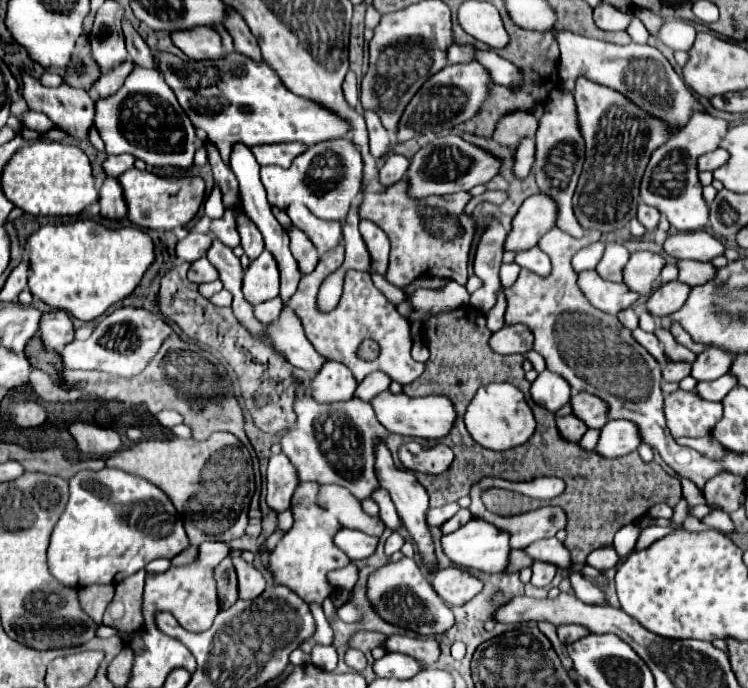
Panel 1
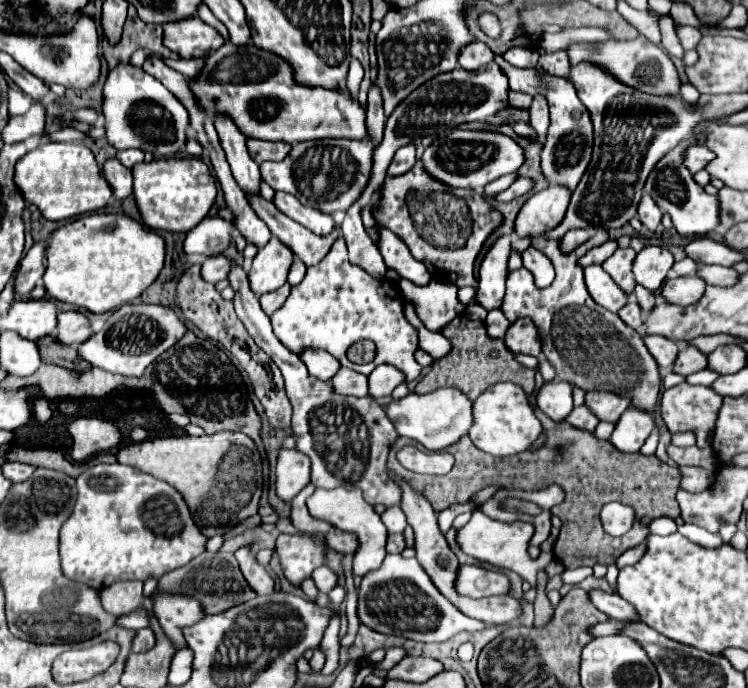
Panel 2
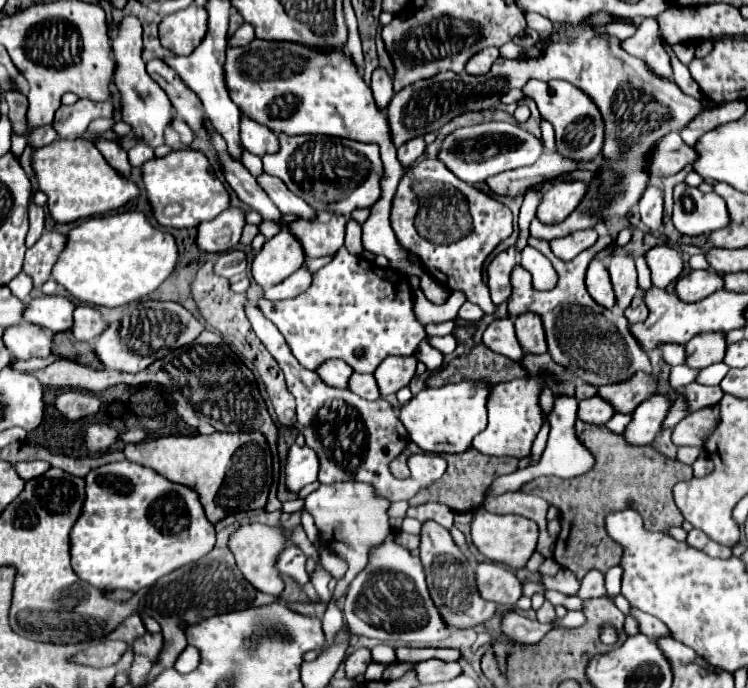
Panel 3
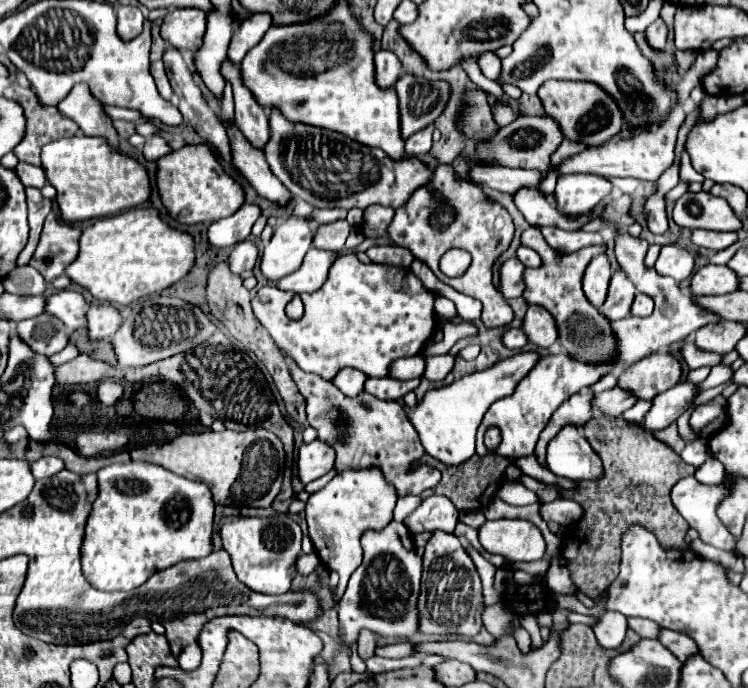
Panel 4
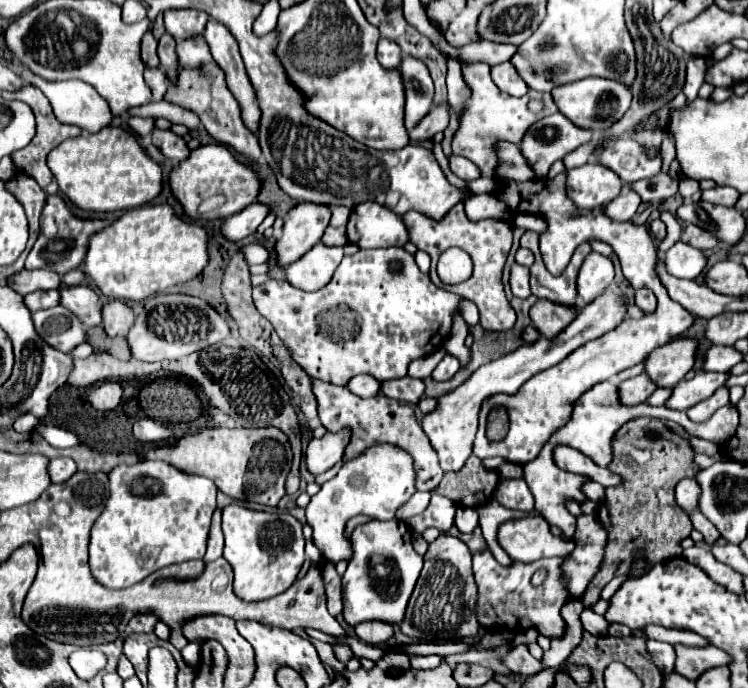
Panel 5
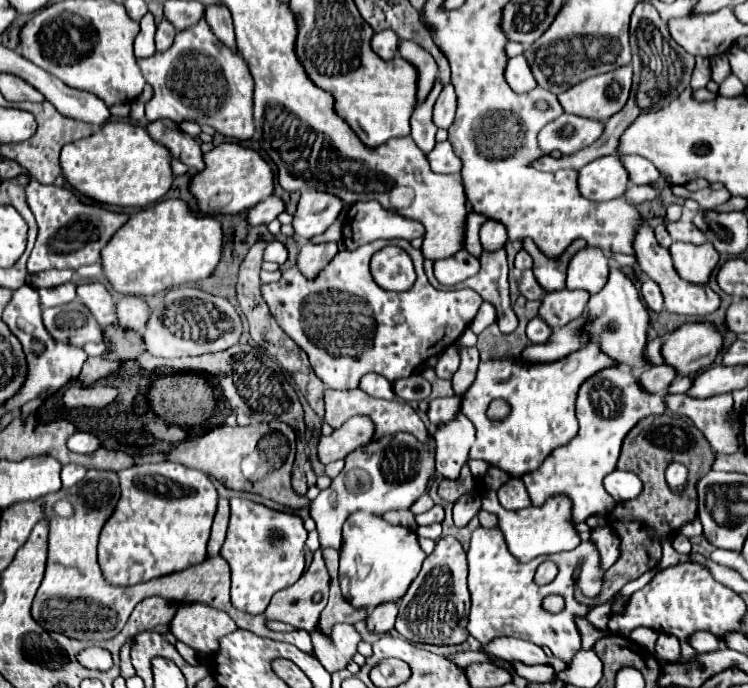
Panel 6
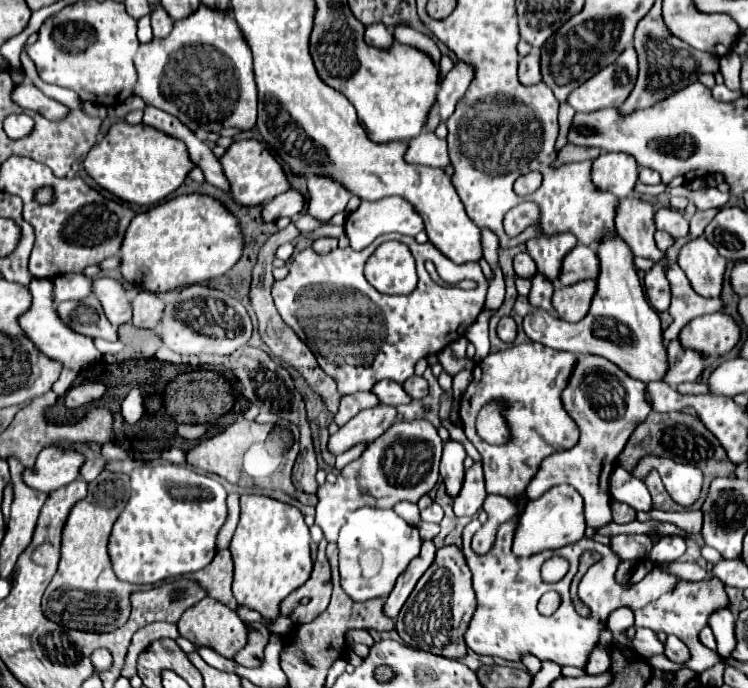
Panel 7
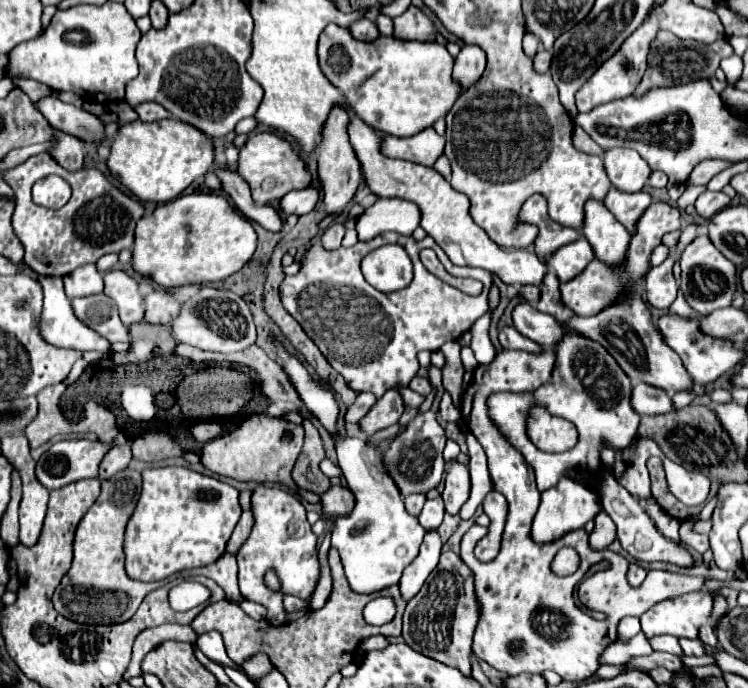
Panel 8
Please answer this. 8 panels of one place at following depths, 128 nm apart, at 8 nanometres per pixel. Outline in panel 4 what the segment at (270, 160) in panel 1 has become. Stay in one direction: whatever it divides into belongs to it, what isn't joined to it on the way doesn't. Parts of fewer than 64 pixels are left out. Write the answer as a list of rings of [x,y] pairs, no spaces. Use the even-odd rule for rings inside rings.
[[[228,60],[222,66],[224,78],[232,84],[234,88],[234,106],[236,106],[236,126],[238,130],[252,142],[256,148],[264,148],[268,142],[268,116],[262,110],[262,106],[256,104],[248,88],[242,86],[240,80],[240,70],[238,66],[232,66]],[[238,72],[238,74],[236,74]]]

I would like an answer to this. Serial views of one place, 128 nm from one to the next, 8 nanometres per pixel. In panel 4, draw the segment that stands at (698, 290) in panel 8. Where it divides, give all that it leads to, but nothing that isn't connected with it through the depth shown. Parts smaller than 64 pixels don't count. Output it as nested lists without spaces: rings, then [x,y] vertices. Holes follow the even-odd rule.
[[[662,246],[660,256],[656,260],[656,272],[674,278],[676,282],[686,280],[692,274],[694,258],[688,250],[682,250],[678,246]]]

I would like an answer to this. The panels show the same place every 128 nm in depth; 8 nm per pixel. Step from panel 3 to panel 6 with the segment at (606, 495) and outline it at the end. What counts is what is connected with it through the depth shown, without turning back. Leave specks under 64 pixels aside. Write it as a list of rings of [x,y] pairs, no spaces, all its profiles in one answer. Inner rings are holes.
[[[648,416],[640,420],[624,438],[622,452],[618,458],[618,468],[620,470],[630,470],[634,472],[642,484],[644,490],[636,500],[620,502],[608,518],[614,520],[618,528],[612,528],[618,538],[620,538],[620,558],[604,572],[602,578],[602,590],[596,598],[588,598],[586,604],[590,608],[596,608],[604,602],[608,602],[626,582],[642,576],[644,572],[652,570],[660,558],[662,558],[662,544],[660,540],[652,540],[648,536],[648,528],[654,528],[658,536],[674,536],[682,526],[692,522],[698,512],[698,502],[696,502],[696,482],[708,472],[708,464],[712,466],[714,452],[710,444],[704,440],[704,436],[694,428],[692,422],[684,422],[678,416]],[[672,462],[680,462],[682,466],[688,468],[688,486],[684,488],[684,494],[676,494],[668,482],[666,482],[666,468]]]

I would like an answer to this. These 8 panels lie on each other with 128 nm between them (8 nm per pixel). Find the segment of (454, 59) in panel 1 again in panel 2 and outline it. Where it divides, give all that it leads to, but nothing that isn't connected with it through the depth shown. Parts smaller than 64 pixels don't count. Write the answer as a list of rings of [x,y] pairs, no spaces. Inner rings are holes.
[[[470,42],[468,46],[464,46],[464,50],[460,50],[458,54],[458,64],[464,68],[464,70],[476,70],[478,66],[486,64],[486,62],[492,62],[494,54],[492,50],[484,44],[484,42]]]

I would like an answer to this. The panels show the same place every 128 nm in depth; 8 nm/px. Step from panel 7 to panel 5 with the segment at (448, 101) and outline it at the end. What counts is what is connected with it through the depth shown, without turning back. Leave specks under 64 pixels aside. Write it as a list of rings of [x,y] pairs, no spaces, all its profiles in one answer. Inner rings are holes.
[[[448,104],[434,106],[434,108],[430,110],[430,114],[424,116],[422,122],[410,132],[410,140],[412,140],[412,142],[432,140],[432,136],[434,136],[436,132],[444,132],[446,126],[448,126]]]

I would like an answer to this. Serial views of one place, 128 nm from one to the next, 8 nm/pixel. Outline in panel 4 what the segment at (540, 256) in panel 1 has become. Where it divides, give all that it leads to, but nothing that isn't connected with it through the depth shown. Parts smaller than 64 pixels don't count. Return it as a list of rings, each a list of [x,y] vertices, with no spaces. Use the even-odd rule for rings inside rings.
[[[520,246],[518,252],[516,252],[516,256],[518,256],[518,260],[520,260],[524,266],[530,266],[530,268],[540,266],[540,262],[542,262],[542,258],[540,258],[532,248],[526,248],[526,246]]]

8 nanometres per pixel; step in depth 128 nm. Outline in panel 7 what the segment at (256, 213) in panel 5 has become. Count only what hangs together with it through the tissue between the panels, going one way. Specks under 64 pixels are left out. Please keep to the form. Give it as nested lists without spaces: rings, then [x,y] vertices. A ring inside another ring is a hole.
[[[288,190],[284,194],[278,194],[276,198],[272,198],[270,202],[266,202],[262,206],[262,220],[264,222],[274,222],[282,216],[298,216],[300,210],[302,210],[302,204],[304,204],[304,198],[294,192],[294,190]]]

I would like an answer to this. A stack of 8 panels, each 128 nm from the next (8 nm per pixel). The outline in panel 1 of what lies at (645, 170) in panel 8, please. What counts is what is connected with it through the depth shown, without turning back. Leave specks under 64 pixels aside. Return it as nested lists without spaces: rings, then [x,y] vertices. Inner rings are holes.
[[[534,194],[524,200],[512,220],[512,230],[504,242],[504,250],[522,252],[534,248],[538,240],[554,226],[556,204],[546,194]]]

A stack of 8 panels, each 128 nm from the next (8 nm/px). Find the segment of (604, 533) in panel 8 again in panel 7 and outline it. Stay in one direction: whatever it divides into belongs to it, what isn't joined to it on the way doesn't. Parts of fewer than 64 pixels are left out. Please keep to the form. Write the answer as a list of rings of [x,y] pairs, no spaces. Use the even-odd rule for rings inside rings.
[[[580,356],[572,372],[570,384],[564,390],[564,408],[580,428],[580,440],[574,448],[556,452],[540,464],[536,476],[528,484],[526,496],[530,500],[540,498],[546,490],[558,484],[574,486],[584,498],[586,526],[600,528],[612,520],[612,498],[608,492],[608,480],[614,470],[618,454],[624,450],[630,434],[652,412],[652,402],[644,398],[646,384],[628,378],[616,364],[598,356]],[[488,404],[482,408],[476,420],[476,430],[478,430],[478,436],[490,444],[504,444],[510,438],[510,430],[500,414],[500,408],[496,408],[496,404],[494,406]]]

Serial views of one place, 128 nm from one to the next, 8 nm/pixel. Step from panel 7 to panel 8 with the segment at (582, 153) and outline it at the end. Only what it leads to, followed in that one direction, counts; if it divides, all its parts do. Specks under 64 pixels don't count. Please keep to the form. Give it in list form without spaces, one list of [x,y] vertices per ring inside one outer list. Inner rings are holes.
[[[578,126],[574,128],[574,134],[572,134],[572,142],[576,146],[576,150],[584,152],[586,154],[602,155],[604,153],[598,144],[596,144],[586,132],[582,132]]]

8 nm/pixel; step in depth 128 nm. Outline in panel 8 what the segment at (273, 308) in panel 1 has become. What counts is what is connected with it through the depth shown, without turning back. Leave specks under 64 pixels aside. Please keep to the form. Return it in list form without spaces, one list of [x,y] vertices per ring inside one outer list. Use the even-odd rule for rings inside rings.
[[[336,222],[322,234],[322,246],[326,250],[336,250],[336,248],[340,248],[342,236],[344,236],[344,226],[340,222]]]

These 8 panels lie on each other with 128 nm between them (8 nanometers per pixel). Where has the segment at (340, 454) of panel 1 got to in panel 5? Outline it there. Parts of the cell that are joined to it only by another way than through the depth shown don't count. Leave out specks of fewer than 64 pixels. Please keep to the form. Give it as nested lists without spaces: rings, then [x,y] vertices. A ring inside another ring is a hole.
[[[312,378],[312,392],[316,396],[318,402],[318,418],[322,422],[322,426],[328,432],[340,432],[344,428],[350,430],[350,442],[344,450],[344,458],[342,462],[350,462],[352,458],[356,458],[356,454],[362,454],[364,450],[368,450],[370,446],[376,444],[396,444],[402,450],[406,450],[412,460],[414,460],[414,470],[416,470],[416,490],[420,492],[432,492],[440,480],[442,480],[442,470],[438,466],[438,456],[434,452],[434,448],[430,446],[418,418],[416,412],[410,404],[398,402],[398,400],[390,400],[384,394],[376,394],[376,398],[358,398],[354,396],[348,388],[344,386],[336,386],[336,384],[328,384],[328,382],[320,382],[316,378]]]

